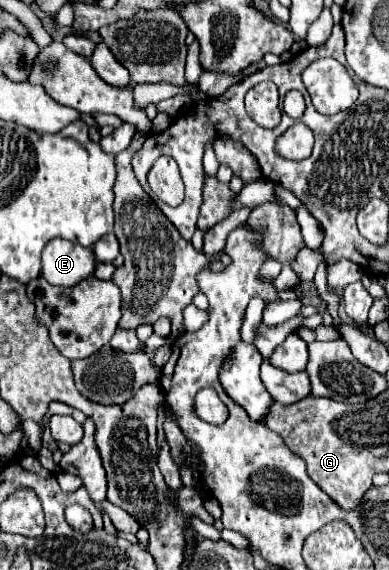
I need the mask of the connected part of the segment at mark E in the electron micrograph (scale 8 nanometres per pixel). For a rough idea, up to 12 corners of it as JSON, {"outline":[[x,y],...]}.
{"outline":[[68,240],[42,252],[42,276],[72,288],[90,278],[94,252]]}

